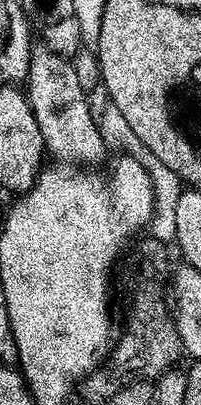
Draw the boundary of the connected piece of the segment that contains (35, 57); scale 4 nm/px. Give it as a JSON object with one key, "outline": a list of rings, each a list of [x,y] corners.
{"outline":[[[43,46],[33,47],[26,95],[34,118],[38,122],[38,130],[42,130],[44,151],[53,161],[64,166],[94,166],[104,160],[106,145],[97,117],[92,116],[92,108],[88,105],[89,93],[84,92],[77,79],[77,71],[73,61],[67,55],[52,52]]]}

